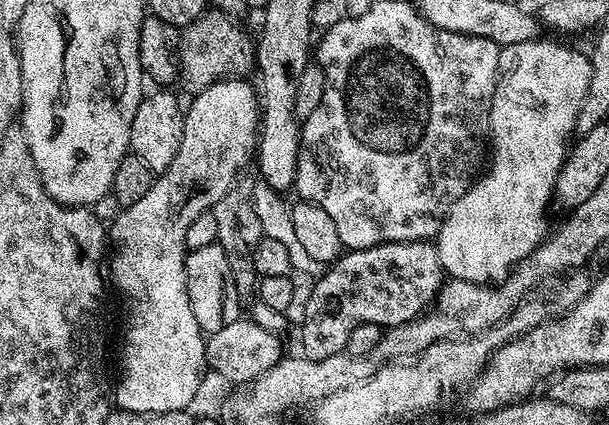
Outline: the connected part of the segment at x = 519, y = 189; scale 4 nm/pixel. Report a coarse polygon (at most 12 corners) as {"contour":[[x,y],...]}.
{"contour":[[499,49],[491,169],[433,240],[498,285],[549,235],[586,51]]}

